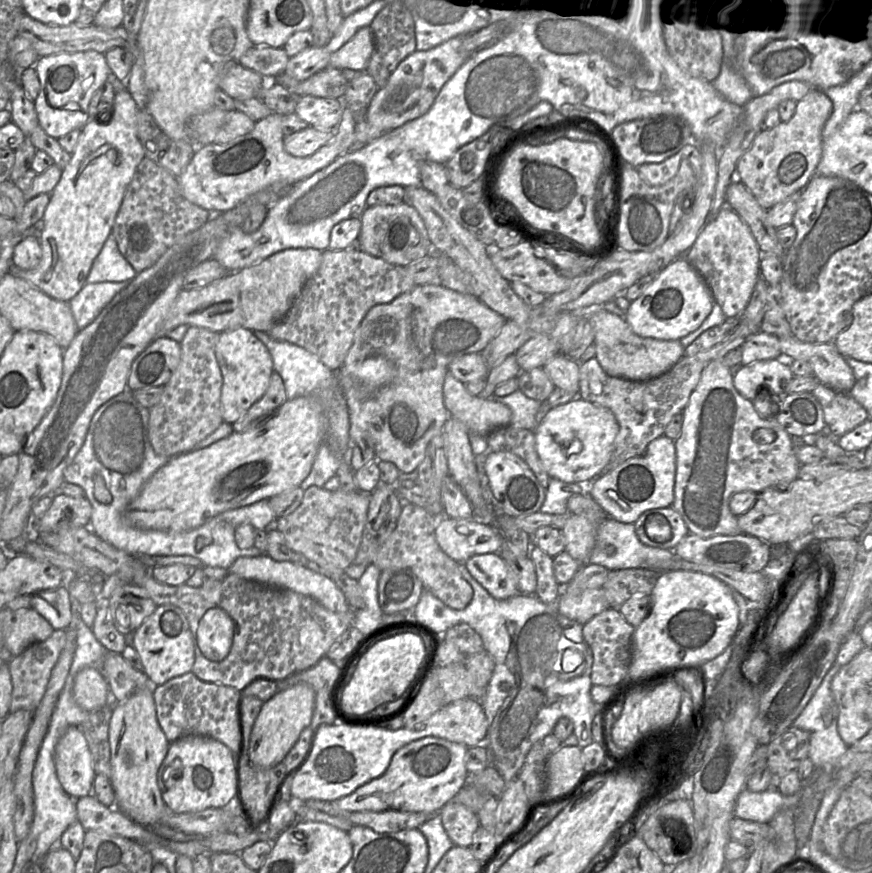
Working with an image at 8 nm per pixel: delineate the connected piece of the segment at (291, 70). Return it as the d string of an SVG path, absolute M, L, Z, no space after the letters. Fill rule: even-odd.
M312 46L289 58L283 72L297 81L303 81L328 67L331 53L326 47Z

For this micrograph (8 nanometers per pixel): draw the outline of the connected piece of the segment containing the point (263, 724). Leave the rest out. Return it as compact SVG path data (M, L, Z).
M299 683L283 690L265 702L251 731L249 743L251 763L267 769L281 762L297 742L301 732L310 726L314 708L315 691L306 683Z

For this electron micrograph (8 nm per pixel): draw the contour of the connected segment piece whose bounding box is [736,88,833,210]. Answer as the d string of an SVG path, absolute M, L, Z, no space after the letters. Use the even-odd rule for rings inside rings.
M813 88L798 101L793 117L787 121L780 121L772 128L765 128L755 136L750 147L739 158L736 166L736 176L746 185L758 203L766 210L784 201L797 191L802 191L815 170L822 156L823 128L833 110L833 102L826 90Z

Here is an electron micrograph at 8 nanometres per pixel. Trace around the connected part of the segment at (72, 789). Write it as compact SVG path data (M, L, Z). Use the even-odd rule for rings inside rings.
M70 726L54 751L56 774L63 790L73 799L93 794L96 773L85 736L78 726Z

